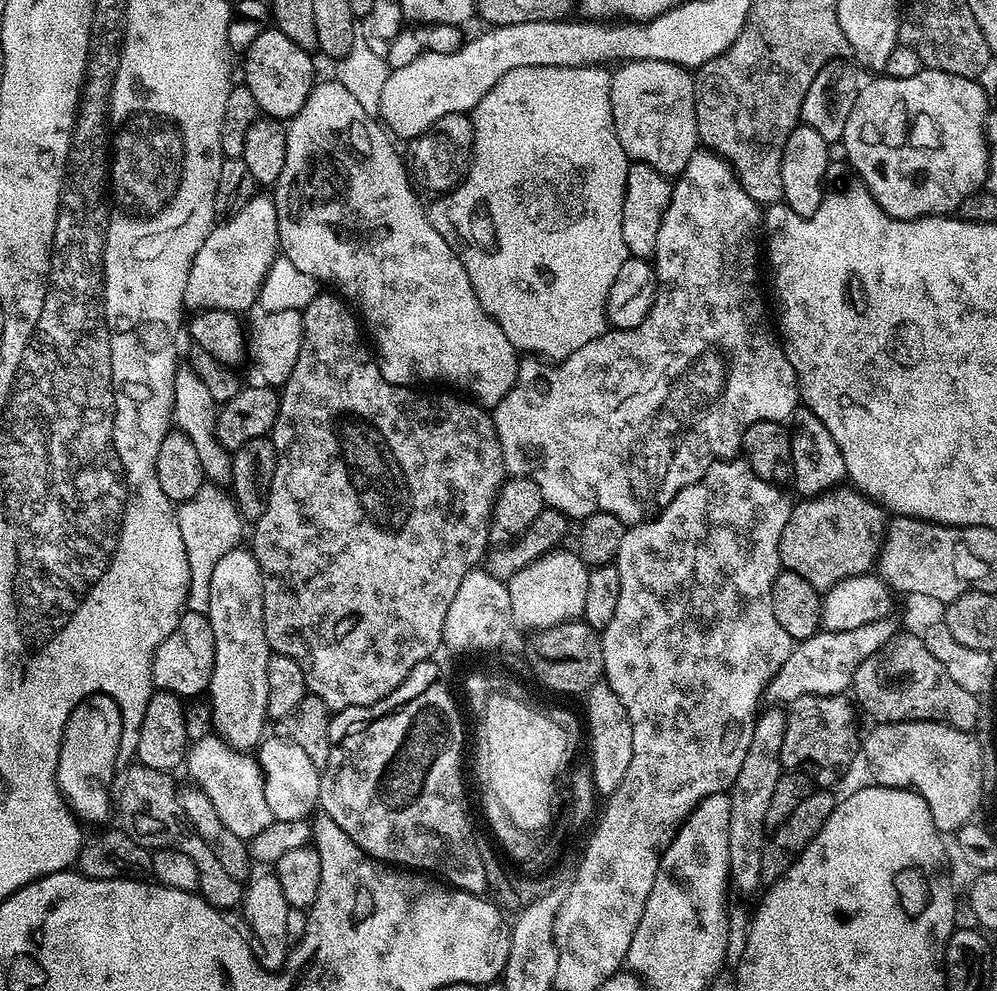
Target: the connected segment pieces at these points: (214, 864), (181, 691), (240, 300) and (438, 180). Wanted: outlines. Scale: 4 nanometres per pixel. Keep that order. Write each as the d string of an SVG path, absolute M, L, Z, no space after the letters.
M138 762L132 764L124 773L119 773L120 789L114 792L114 816L120 819L119 827L125 834L135 840L145 850L173 848L191 858L196 864L200 886L199 895L214 908L235 909L241 903L242 888L232 877L221 870L220 863L209 852L204 841L195 834L190 834L189 825L180 809L180 797L177 785L172 785L172 776L166 772L150 770Z
M185 611L180 621L166 634L152 656L152 687L161 692L172 692L181 698L196 698L210 682L214 658L214 636L210 622L203 612Z
M253 194L227 220L219 221L198 246L184 282L183 307L196 312L222 310L243 314L251 304L253 307L257 303L260 287L277 258L279 246L276 208L272 205L272 197Z
M463 112L458 114L446 114L446 118L438 118L434 126L430 126L420 136L407 141L408 156L406 152L406 172L411 183L417 189L425 188L431 194L444 194L456 187L458 181L463 177L470 159L472 146L472 121Z

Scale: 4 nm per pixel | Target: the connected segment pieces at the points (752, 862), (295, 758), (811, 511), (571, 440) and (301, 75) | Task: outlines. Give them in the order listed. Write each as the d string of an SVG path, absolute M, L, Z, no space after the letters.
M780 706L766 708L757 715L752 726L746 758L742 758L738 778L730 789L732 805L728 815L728 875L731 887L740 892L752 892L756 887L761 887L760 851L764 849L766 839L764 819L766 810L770 810L770 798L774 795L774 786L778 786L782 771L780 750L786 730L786 712Z
M268 734L261 739L254 755L256 763L260 765L260 776L264 780L264 794L266 796L266 806L270 806L270 814L273 820L308 820L317 811L320 802L320 773L317 761L302 750L294 742L284 739L282 736Z
M837 486L828 489L827 492L819 492L817 496L801 499L799 502L793 503L792 513L778 542L780 563L787 571L798 574L811 588L817 590L833 588L846 578L863 576L873 571L880 555L886 527L885 513L875 500L868 499L851 486Z
M697 150L672 184L672 197L664 211L654 253L656 296L652 299L644 321L633 328L605 330L598 338L586 342L586 346L574 350L574 354L559 362L524 358L517 363L516 380L511 390L491 409L492 425L496 429L496 441L500 444L500 458L504 461L505 469L512 476L525 476L527 480L536 483L549 509L562 512L569 518L583 518L595 512L605 512L618 518L625 526L641 524L643 520L661 512L677 494L686 490L686 486L698 482L698 478L702 478L704 471L716 461L735 457L741 451L747 428L758 422L779 424L787 421L797 411L801 399L796 375L777 333L772 333L762 320L760 288L756 285L756 232L758 236L761 228L761 205L754 203L750 194L742 190L727 160L715 152Z
M274 26L265 27L242 53L244 59L243 87L254 96L257 109L265 117L287 122L296 116L312 89L312 60L309 53L293 43Z

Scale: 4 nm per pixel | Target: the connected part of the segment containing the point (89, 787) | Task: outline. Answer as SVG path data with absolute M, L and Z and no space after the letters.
M90 695L84 700L80 700L67 718L60 741L56 785L73 815L83 823L102 822L111 815L112 792L110 788L108 790L108 786L111 778L112 781L114 778L112 768L120 756L121 730L120 708L109 695Z

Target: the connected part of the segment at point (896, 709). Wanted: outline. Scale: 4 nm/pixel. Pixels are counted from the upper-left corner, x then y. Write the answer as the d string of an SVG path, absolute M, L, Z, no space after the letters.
M903 630L897 631L886 646L874 650L874 654L854 670L850 692L859 711L861 708L866 715L873 716L876 724L933 720L963 732L972 732L980 716L978 697L962 690L962 686L950 678L946 666L926 650L919 635Z

